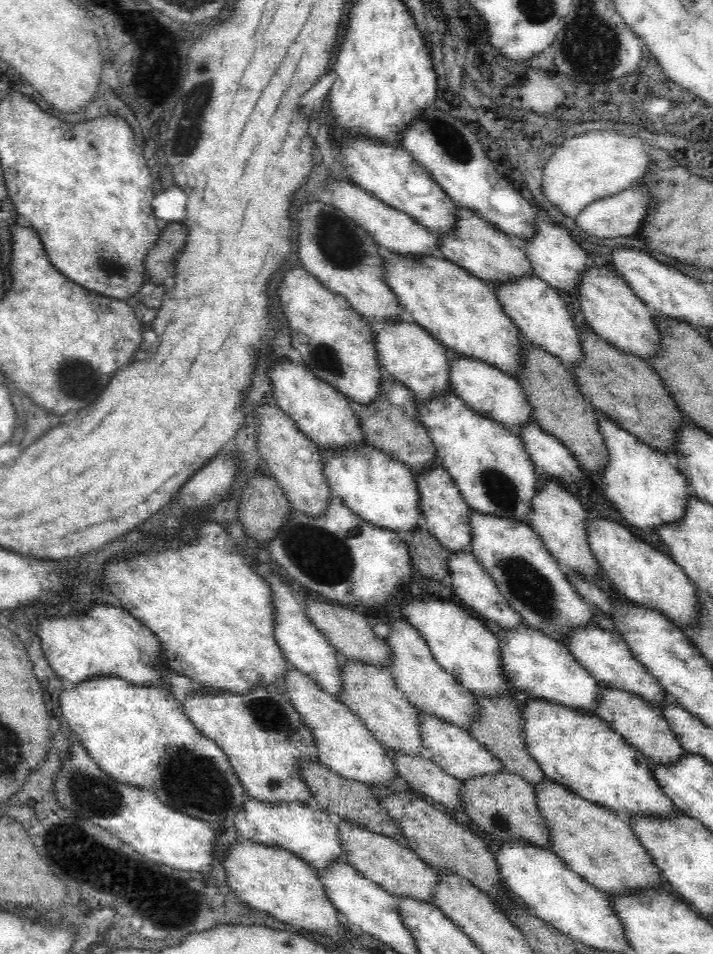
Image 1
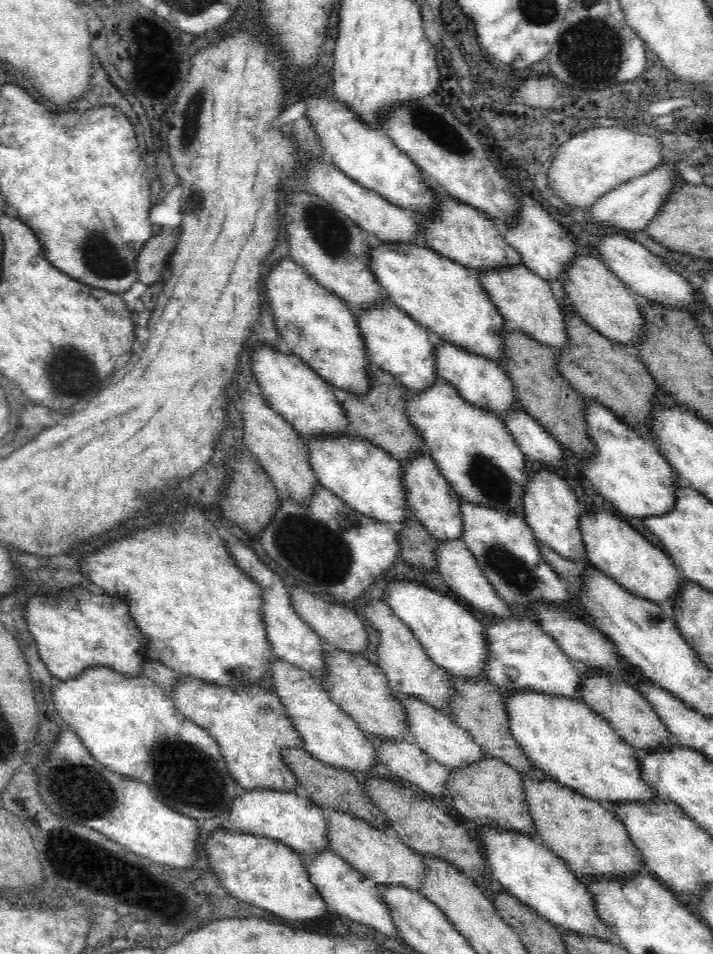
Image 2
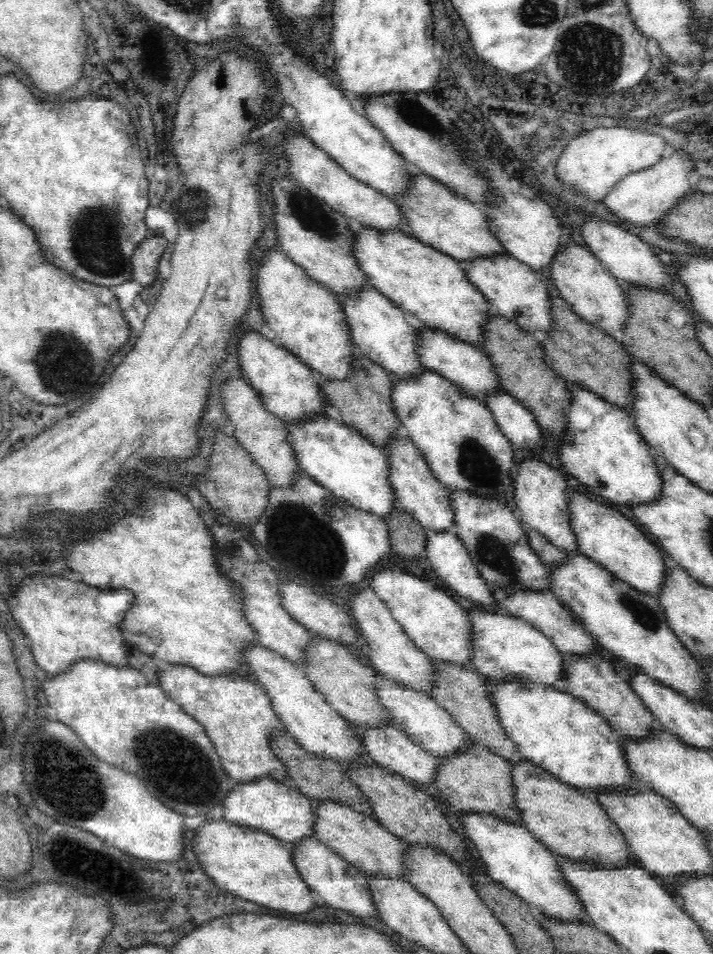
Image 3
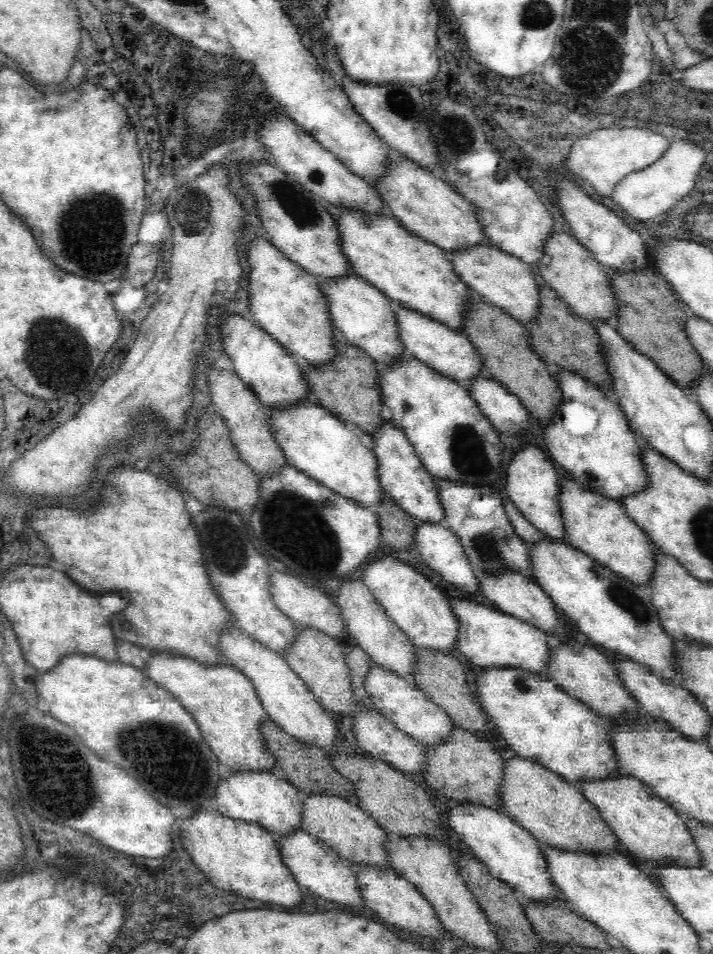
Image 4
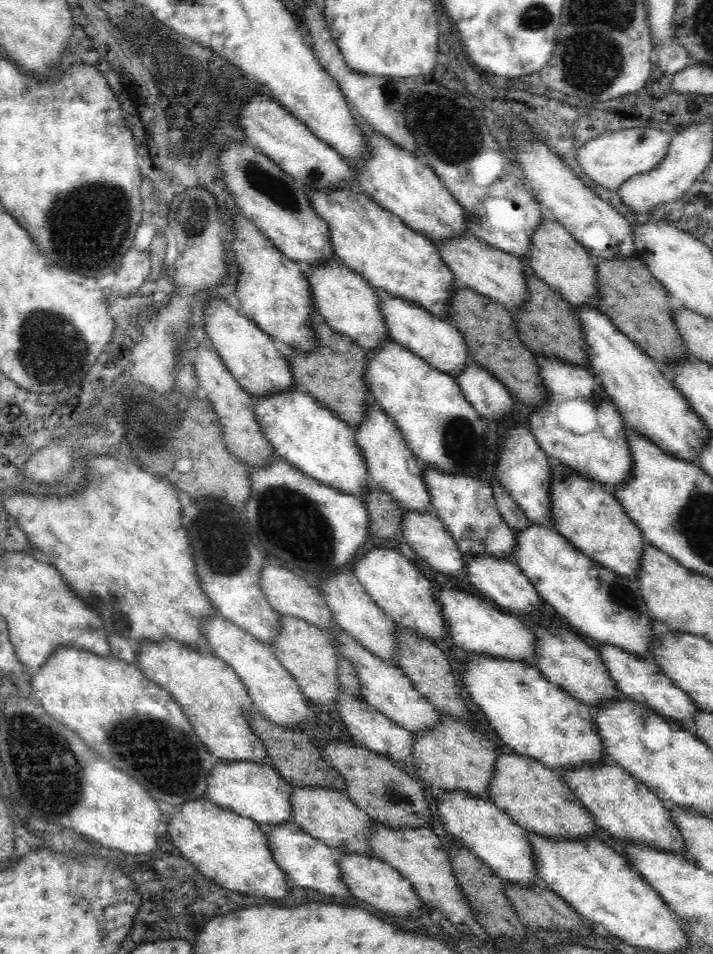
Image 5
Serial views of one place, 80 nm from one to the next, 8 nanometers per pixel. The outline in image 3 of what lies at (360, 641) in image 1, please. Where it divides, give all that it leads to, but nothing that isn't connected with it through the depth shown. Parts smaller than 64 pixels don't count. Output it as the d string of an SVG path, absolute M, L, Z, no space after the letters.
M286 582L286 584L279 586L279 596L282 599L286 612L294 620L303 624L312 636L320 635L328 640L336 641L338 644L351 650L354 650L356 642L361 640L358 637L357 627L344 606L336 606L329 599L320 598L318 594L314 594L314 591L310 590L310 588L296 586L296 583L292 584L292 582Z

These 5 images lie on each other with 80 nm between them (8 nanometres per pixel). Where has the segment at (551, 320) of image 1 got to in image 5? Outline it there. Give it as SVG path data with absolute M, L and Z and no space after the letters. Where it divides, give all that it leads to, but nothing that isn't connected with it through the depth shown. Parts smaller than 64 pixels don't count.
M473 235L440 244L439 253L460 287L472 289L487 296L492 303L502 304L510 310L528 300L526 278L530 272L525 260L491 247Z

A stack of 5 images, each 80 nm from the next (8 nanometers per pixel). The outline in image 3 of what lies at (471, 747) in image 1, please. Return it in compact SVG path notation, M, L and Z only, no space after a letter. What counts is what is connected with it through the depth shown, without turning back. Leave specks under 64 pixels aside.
M380 675L376 677L375 692L378 695L379 703L390 712L395 727L399 731L407 733L414 744L425 748L430 755L437 759L454 756L459 749L468 744L468 741L471 741L467 732L458 726L452 716L428 694L416 692L414 689L403 689L401 685Z

